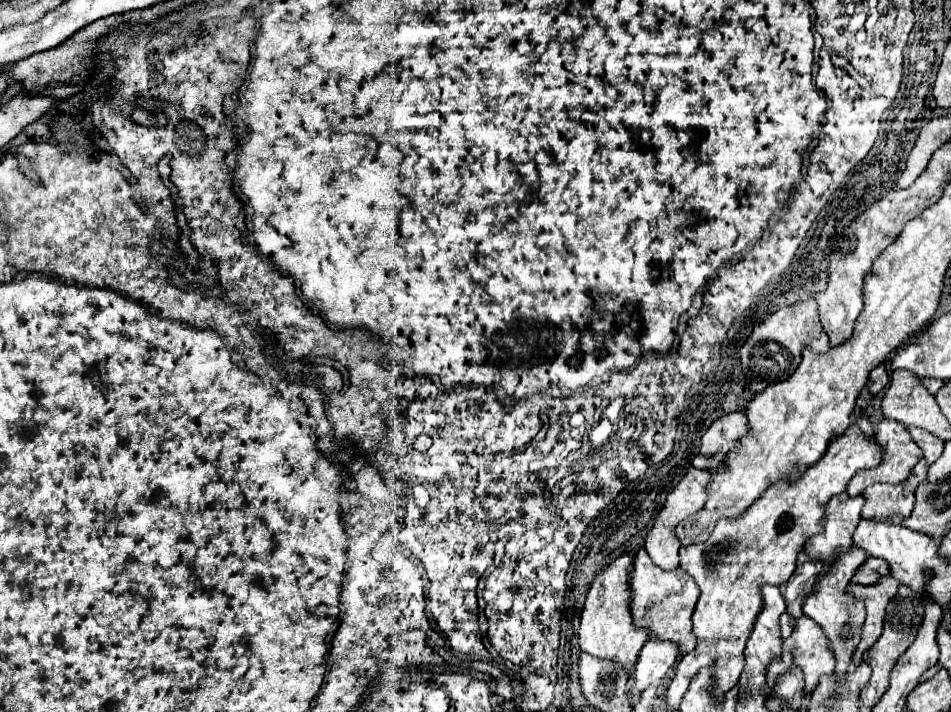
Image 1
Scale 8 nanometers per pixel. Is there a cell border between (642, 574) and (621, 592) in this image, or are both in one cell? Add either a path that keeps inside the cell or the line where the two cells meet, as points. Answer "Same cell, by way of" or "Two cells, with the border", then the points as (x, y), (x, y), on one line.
Two cells, with the border (634, 559), (634, 568), (631, 574), (630, 581), (632, 592), (632, 617), (634, 618), (634, 623), (638, 627), (650, 628), (651, 636)

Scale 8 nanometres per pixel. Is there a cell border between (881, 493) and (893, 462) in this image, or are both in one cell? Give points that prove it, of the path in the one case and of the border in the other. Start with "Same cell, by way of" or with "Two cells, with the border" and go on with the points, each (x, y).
Two cells, with the border (862, 495), (873, 484), (887, 483), (895, 485), (906, 482), (907, 478), (912, 474), (914, 467), (924, 459)

